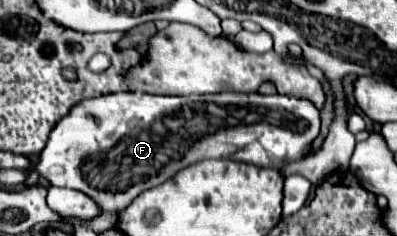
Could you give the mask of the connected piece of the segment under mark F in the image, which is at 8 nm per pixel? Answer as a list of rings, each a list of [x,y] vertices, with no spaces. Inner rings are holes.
[[[120,91],[96,99],[84,99],[70,109],[50,133],[36,161],[36,173],[56,187],[70,187],[88,195],[100,209],[120,213],[142,191],[152,189],[178,171],[202,159],[234,159],[262,167],[302,159],[320,133],[320,113],[310,99],[290,95],[260,95],[222,91],[220,95],[150,95]]]

